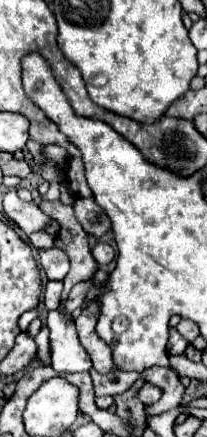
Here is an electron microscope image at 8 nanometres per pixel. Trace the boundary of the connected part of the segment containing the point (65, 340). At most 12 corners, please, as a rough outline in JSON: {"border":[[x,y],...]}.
{"border":[[48,314],[52,368],[88,372],[92,360],[76,338],[74,322]]}

